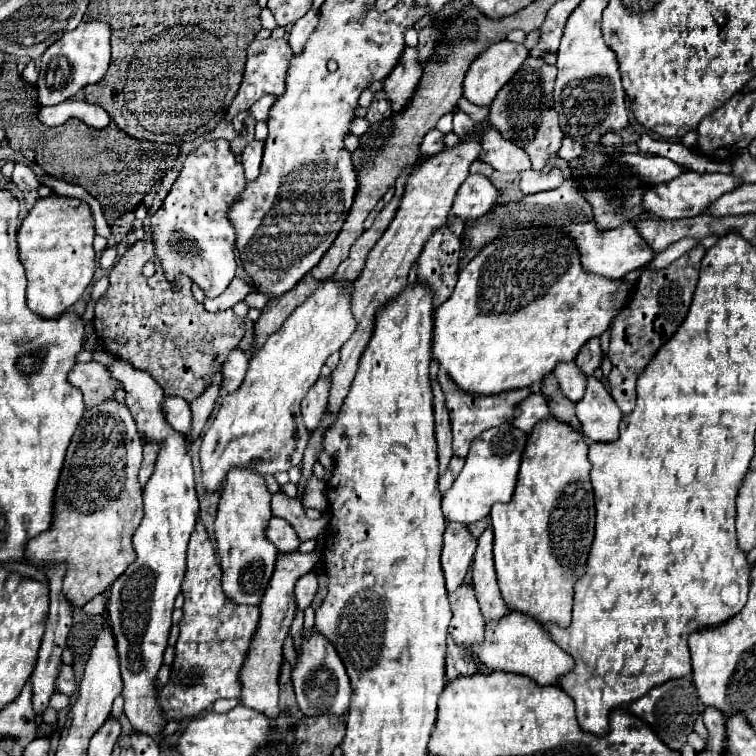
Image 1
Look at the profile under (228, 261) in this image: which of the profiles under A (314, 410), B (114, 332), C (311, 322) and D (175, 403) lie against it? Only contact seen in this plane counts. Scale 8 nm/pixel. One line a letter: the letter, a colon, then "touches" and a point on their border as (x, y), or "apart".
A: apart
B: touches (163, 269)
C: apart
D: apart

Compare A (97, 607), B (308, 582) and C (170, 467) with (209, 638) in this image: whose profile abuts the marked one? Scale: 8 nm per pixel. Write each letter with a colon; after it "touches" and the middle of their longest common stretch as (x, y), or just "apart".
A: apart
B: apart
C: touches (186, 553)

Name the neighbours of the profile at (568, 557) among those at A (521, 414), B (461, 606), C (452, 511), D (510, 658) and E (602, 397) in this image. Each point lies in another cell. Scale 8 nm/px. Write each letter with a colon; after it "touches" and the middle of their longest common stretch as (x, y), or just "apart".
A: touches (538, 423)
B: apart
C: touches (516, 479)
D: touches (529, 615)
E: touches (583, 436)

